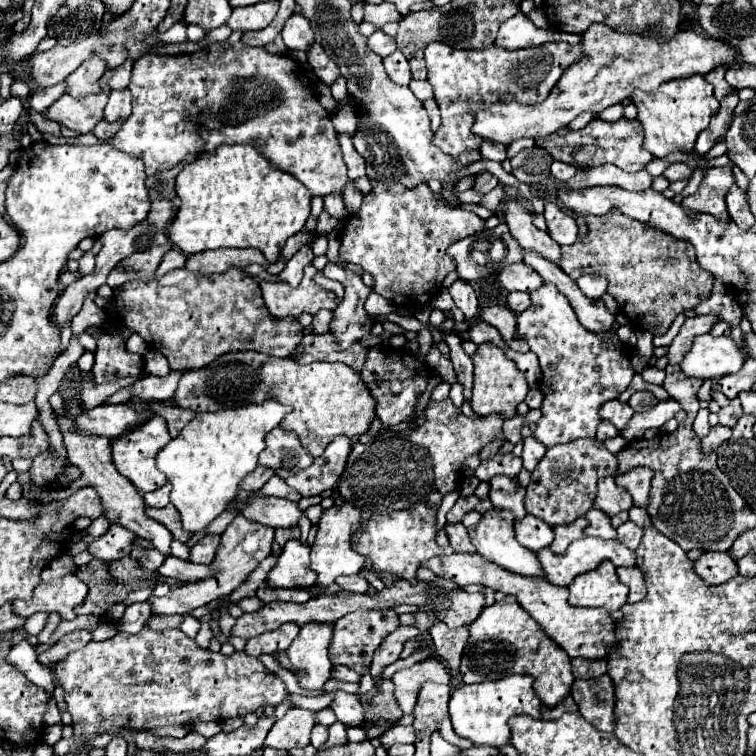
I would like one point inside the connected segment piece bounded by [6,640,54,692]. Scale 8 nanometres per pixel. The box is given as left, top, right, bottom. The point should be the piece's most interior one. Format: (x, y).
(23, 657)

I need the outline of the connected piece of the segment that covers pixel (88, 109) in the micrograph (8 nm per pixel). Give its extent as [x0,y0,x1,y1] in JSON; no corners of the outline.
[46,94,108,134]

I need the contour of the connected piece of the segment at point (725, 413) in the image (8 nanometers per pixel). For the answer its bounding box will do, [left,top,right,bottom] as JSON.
[720,398,742,428]

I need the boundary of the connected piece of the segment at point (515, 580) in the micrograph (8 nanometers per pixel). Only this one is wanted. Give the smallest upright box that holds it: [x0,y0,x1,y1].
[422,554,614,658]

